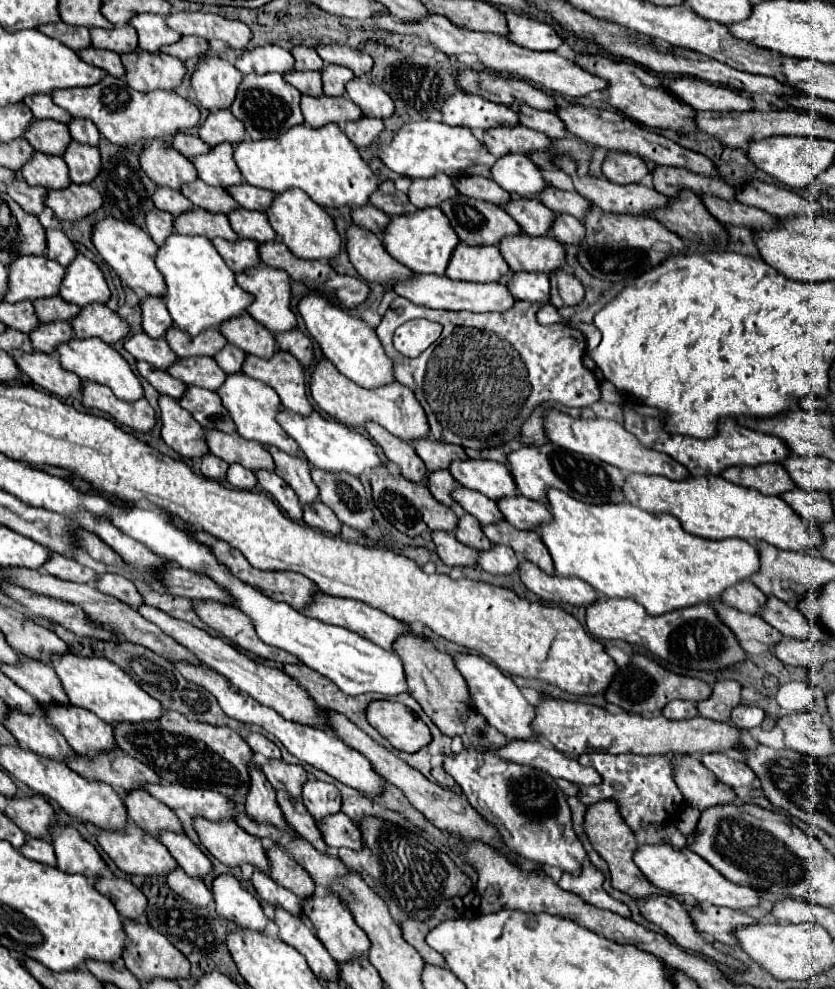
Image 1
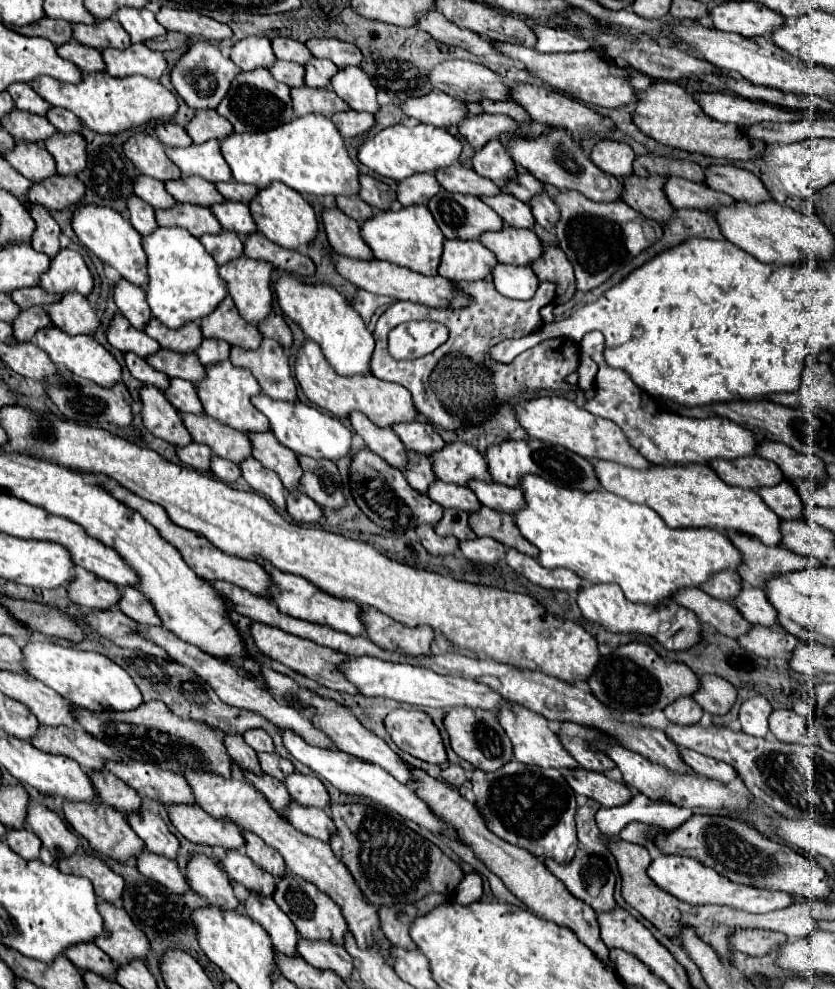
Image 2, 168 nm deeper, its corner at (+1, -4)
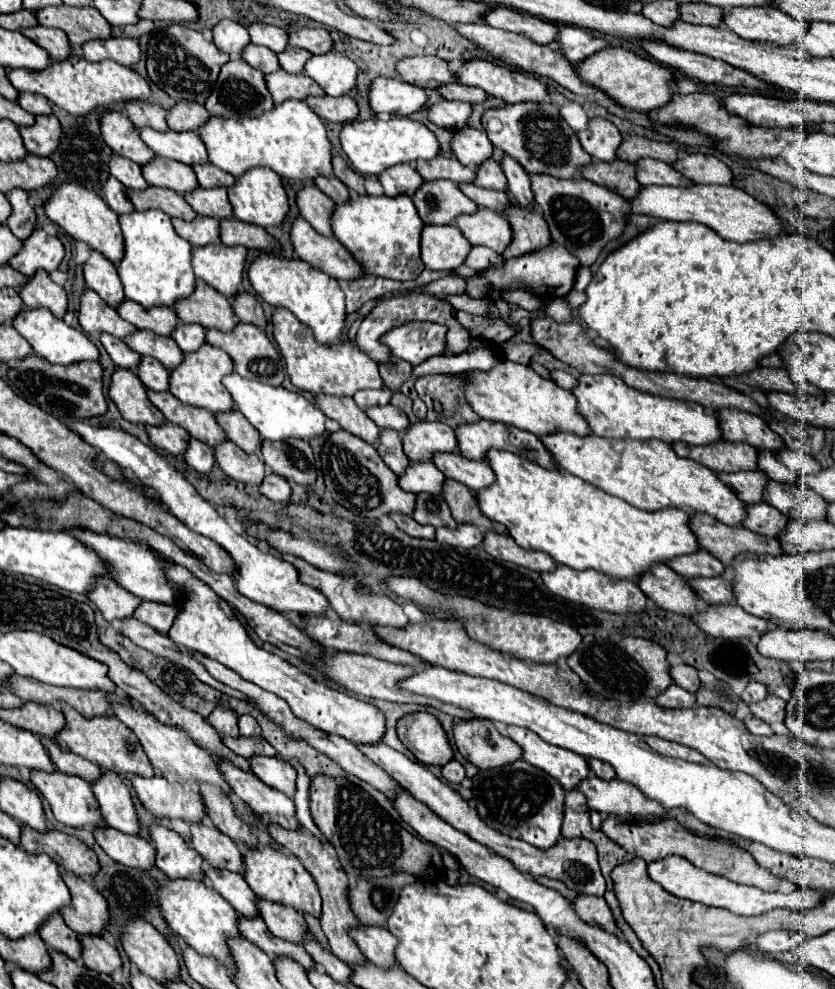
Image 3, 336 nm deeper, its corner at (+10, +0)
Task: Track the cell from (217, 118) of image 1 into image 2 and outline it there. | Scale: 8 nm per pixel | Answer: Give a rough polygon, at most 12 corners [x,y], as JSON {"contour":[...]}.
{"contour":[[197,111],[185,129],[195,145],[233,133],[217,111]]}

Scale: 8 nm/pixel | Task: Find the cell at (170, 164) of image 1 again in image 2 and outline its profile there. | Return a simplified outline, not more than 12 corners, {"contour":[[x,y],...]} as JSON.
{"contour":[[135,133],[123,151],[141,175],[159,181],[181,177],[163,143]]}

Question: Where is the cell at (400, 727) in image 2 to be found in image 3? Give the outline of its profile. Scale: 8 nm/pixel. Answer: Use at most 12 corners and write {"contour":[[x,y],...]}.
{"contour":[[430,713],[398,721],[400,741],[424,765],[454,759]]}

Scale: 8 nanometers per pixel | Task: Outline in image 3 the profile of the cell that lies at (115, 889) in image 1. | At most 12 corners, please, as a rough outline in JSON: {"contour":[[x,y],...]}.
{"contour":[[20,823],[20,847],[46,853],[60,869],[92,877],[100,869],[86,843],[56,829]]}

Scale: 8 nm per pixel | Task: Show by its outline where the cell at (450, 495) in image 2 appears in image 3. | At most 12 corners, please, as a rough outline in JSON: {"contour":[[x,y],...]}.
{"contour":[[408,463],[398,485],[410,493],[440,493],[434,463]]}

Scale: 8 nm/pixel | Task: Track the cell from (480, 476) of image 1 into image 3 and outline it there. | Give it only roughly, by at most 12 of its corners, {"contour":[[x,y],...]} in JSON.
{"contour":[[418,421],[404,431],[410,461],[430,461],[434,451],[456,451],[446,423]]}

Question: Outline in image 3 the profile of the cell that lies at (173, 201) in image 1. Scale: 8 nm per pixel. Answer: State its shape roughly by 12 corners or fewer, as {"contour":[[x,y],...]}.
{"contour":[[112,157],[108,163],[124,187],[142,191],[148,183],[142,177],[138,163]]}

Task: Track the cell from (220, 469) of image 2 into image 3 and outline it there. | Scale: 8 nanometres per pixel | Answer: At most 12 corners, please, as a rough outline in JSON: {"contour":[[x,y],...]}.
{"contour":[[198,439],[188,441],[182,459],[196,471],[214,467],[212,447]]}

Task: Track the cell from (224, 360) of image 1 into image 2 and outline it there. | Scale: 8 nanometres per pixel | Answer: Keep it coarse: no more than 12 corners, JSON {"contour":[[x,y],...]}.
{"contour":[[205,339],[197,349],[203,365],[227,361],[231,345]]}

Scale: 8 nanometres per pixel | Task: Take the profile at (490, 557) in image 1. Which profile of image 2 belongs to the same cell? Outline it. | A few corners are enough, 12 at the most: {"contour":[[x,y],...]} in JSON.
{"contour":[[491,537],[461,541],[461,553],[473,563],[497,563],[505,545]]}

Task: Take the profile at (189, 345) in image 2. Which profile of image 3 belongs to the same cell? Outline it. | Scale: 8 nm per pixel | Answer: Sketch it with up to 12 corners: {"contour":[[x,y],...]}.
{"contour":[[124,299],[116,313],[136,329],[170,335],[172,307],[140,307]]}

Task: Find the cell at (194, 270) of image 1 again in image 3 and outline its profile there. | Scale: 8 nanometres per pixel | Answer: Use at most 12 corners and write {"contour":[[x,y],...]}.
{"contour":[[160,209],[118,215],[126,299],[172,307],[194,291],[192,245]]}

